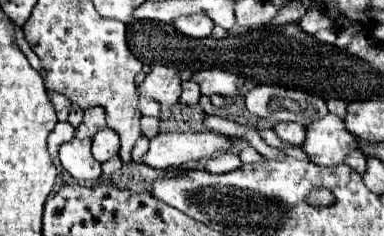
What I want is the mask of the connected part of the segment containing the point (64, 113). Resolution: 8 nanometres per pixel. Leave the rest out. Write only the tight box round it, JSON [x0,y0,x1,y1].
[50,92,70,121]

